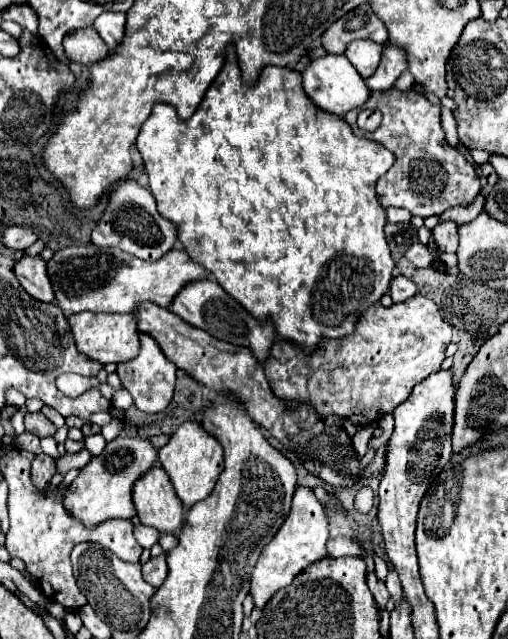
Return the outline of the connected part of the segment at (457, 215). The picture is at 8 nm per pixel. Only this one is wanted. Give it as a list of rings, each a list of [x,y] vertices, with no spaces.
[[[479,194],[479,198],[477,198],[475,204],[467,206],[467,208],[451,208],[451,210],[447,210],[447,212],[443,212],[443,214],[439,216],[439,222],[453,220],[457,226],[461,226],[461,224],[465,224],[465,222],[471,222],[471,220],[483,210],[483,202],[485,202],[485,196]]]

